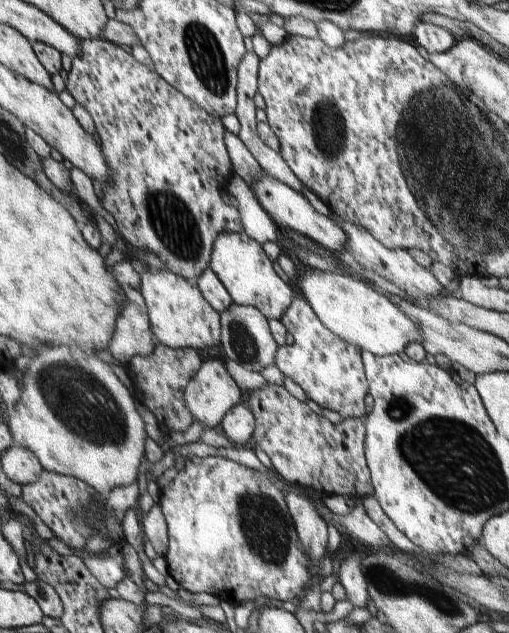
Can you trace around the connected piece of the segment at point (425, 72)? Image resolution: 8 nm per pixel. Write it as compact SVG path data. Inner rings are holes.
M361 33L361 37L345 41L339 49L327 47L321 39L287 35L283 43L273 45L269 53L259 59L257 73L257 91L265 101L267 125L279 139L279 155L293 175L315 193L335 217L363 227L389 249L419 249L433 261L451 265L453 247L449 243L445 245L443 237L433 229L419 207L413 205L413 195L399 171L395 149L399 113L409 105L409 99L419 91L437 89L443 83L449 83L443 71L425 61L413 45L401 41L401 37L379 37L373 33Z

